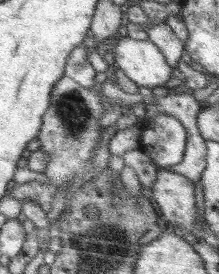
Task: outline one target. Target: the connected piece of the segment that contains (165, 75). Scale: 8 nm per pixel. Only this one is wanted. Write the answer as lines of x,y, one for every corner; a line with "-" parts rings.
119,37
113,51
117,66
138,86
165,86
174,75
162,50
150,40

